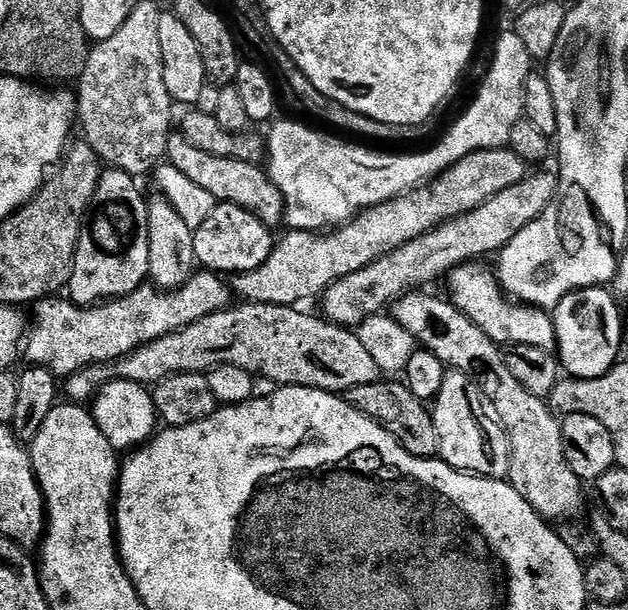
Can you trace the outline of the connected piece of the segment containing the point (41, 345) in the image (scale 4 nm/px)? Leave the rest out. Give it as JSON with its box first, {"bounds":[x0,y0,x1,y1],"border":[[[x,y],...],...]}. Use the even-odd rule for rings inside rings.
{"bounds":[24,272,232,376],"border":[[[195,272],[182,286],[174,290],[159,290],[150,284],[143,284],[123,298],[111,298],[92,306],[78,306],[62,296],[47,296],[33,303],[34,319],[29,319],[24,334],[24,358],[32,366],[42,366],[51,370],[55,376],[74,374],[85,366],[100,366],[104,362],[114,362],[138,346],[156,340],[165,334],[176,332],[204,316],[225,310],[231,305],[232,290],[229,285],[214,272]]]}

